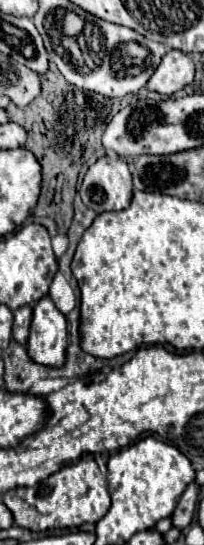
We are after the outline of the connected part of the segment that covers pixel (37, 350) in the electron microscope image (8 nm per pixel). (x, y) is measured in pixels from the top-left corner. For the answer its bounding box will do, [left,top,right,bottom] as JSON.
[26,296,68,368]

